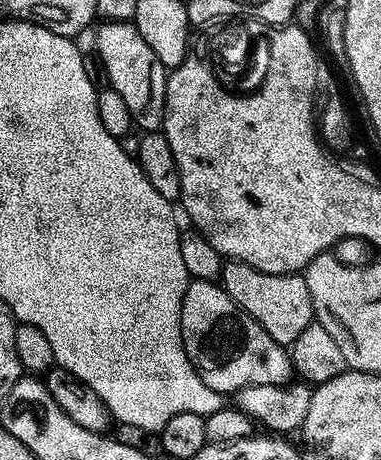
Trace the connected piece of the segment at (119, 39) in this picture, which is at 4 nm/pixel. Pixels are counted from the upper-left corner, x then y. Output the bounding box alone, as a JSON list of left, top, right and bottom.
[96,21,167,132]

